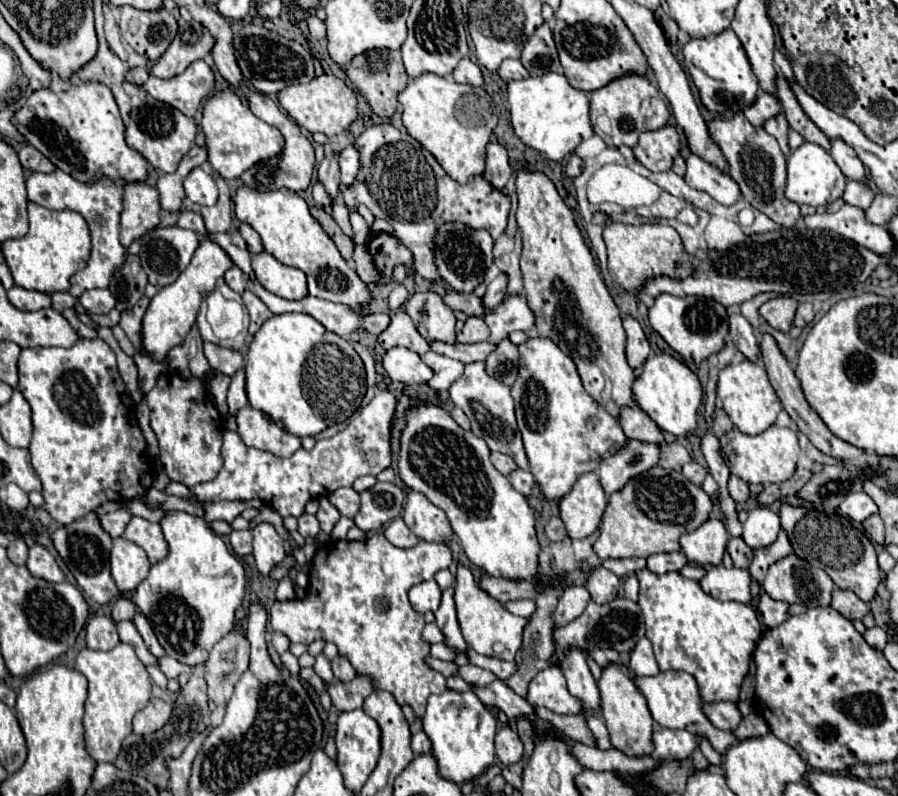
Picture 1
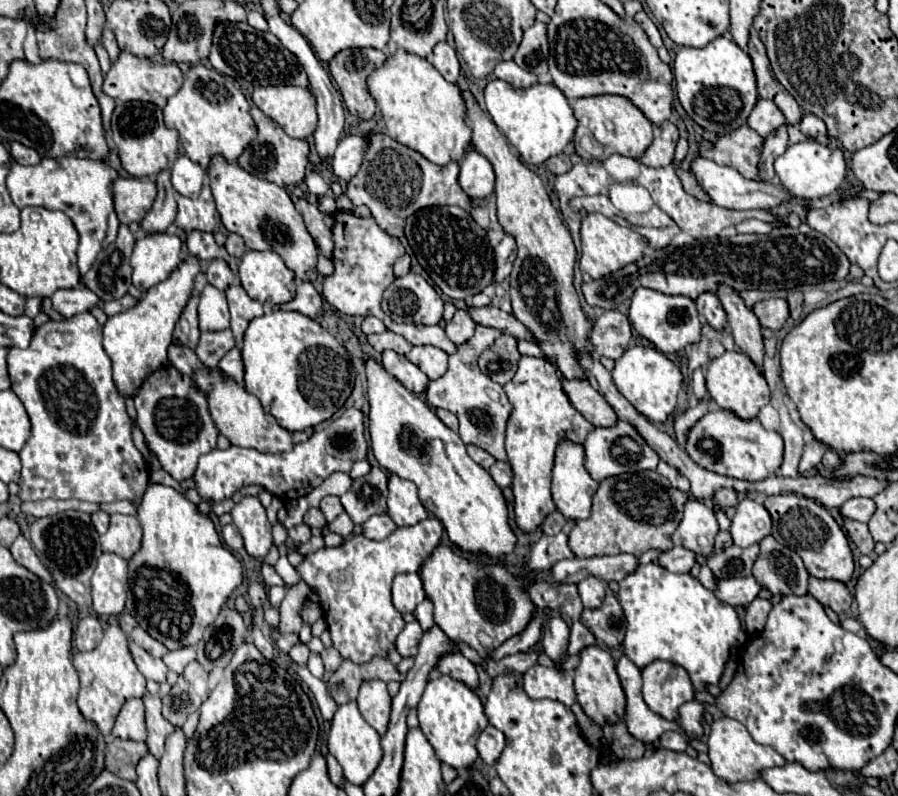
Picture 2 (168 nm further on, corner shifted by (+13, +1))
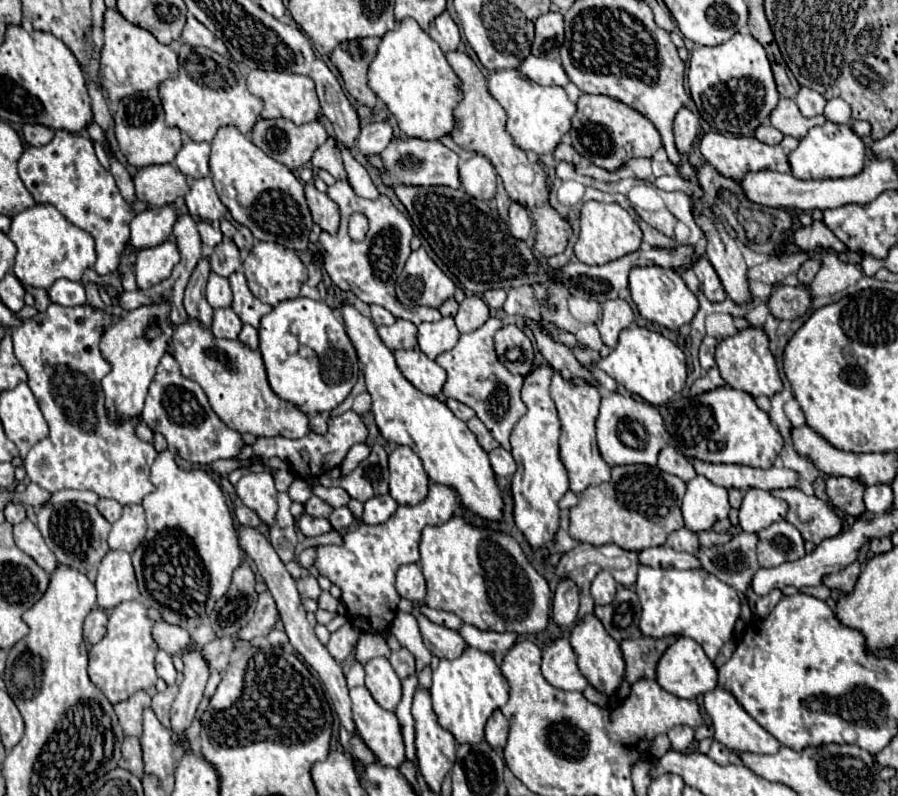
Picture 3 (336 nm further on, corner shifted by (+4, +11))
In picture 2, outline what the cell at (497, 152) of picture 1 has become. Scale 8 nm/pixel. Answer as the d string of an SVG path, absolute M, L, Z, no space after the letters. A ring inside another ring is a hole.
M470 149L460 163L460 187L472 197L472 199L482 199L488 197L494 191L494 171L492 163L484 159L478 151Z

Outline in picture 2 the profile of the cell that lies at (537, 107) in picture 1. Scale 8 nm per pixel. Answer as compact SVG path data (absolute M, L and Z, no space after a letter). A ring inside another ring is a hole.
M492 79L484 89L484 97L492 121L516 147L516 151L520 151L528 165L542 165L548 157L562 153L564 147L574 139L574 111L566 95L554 83L534 83L524 89L514 89L506 81Z

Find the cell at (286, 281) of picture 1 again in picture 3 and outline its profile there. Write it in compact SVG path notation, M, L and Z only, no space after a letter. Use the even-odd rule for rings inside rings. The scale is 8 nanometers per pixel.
M263 241L255 243L249 257L243 261L243 267L251 293L261 301L265 301L267 305L277 305L281 301L299 297L301 285L307 281L307 269L299 259L299 255L295 251L285 249L279 243L263 243Z

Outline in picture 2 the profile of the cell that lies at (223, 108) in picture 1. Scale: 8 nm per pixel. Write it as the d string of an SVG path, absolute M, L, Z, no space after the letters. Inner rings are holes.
M190 65L184 73L184 85L164 107L164 121L180 133L180 143L186 155L202 167L208 167L212 155L224 155L224 159L236 161L248 143L256 139L256 123L248 109L250 105L244 93L230 77L214 69L206 69L204 65Z

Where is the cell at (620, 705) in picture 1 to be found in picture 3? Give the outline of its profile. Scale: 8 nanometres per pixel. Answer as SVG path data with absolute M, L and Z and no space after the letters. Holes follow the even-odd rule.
M585 615L581 621L577 621L573 625L569 641L571 641L571 647L577 653L579 669L589 679L589 683L595 689L599 689L601 693L615 693L619 689L623 673L625 673L625 661L621 657L619 643L605 631L601 621L595 615Z

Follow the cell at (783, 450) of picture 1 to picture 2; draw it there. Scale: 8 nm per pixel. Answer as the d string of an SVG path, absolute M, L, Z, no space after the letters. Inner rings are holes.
M716 409L708 411L690 431L686 453L704 469L714 471L718 475L744 479L744 481L760 481L768 475L774 475L782 465L782 437L776 431L768 431L760 425L758 419L738 419L736 415Z

